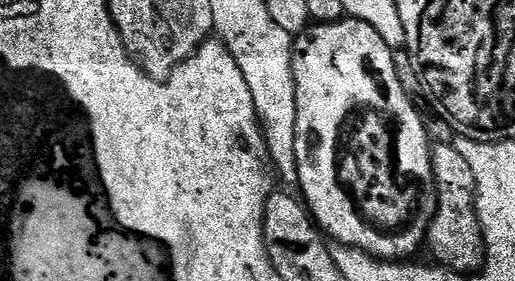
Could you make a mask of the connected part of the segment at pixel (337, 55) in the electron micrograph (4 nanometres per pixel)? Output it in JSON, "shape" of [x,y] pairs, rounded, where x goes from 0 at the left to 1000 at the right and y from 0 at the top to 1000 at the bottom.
{"shape":[[[666,64],[645,85],[608,82],[596,107],[577,125],[567,178],[567,246],[571,249],[571,306],[575,310],[575,616],[579,658],[590,680],[588,722],[606,762],[606,779],[639,843],[647,840],[660,875],[693,883],[748,932],[784,932],[806,904],[814,883],[825,879],[831,811],[847,758],[847,623],[839,601],[841,516],[831,512],[831,470],[823,459],[823,427],[812,388],[800,374],[802,345],[781,306],[773,278],[773,249],[765,235],[765,185],[726,107],[707,75]]]}

